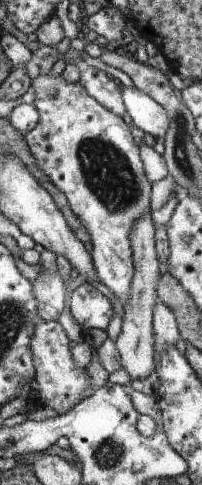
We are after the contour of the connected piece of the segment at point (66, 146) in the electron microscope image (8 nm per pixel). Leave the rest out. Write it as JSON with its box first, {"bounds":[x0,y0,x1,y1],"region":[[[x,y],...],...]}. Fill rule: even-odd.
{"bounds":[25,67,150,303],"region":[[[44,67],[30,84],[34,89],[33,106],[40,114],[40,120],[34,130],[25,133],[28,148],[37,167],[66,195],[70,209],[88,230],[93,245],[92,262],[96,280],[125,303],[130,296],[135,275],[131,249],[132,226],[142,214],[150,210],[150,182],[147,174],[144,174],[142,154],[138,154],[138,146],[132,138],[134,132],[128,130],[126,122],[120,116],[106,110],[102,103],[88,95],[80,81],[70,84],[60,74],[54,75]]]}

